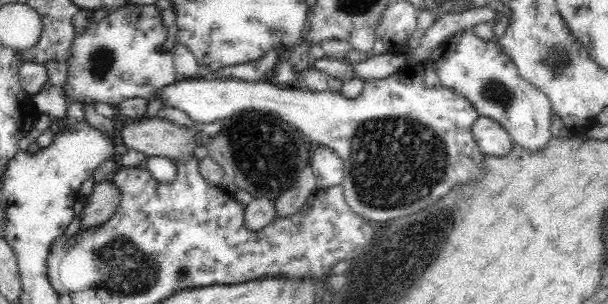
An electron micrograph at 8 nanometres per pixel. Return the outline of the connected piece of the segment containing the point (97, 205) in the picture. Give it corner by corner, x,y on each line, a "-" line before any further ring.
111,180
97,183
86,197
80,215
79,232
91,231
95,224
105,222
117,210
120,203
120,188

